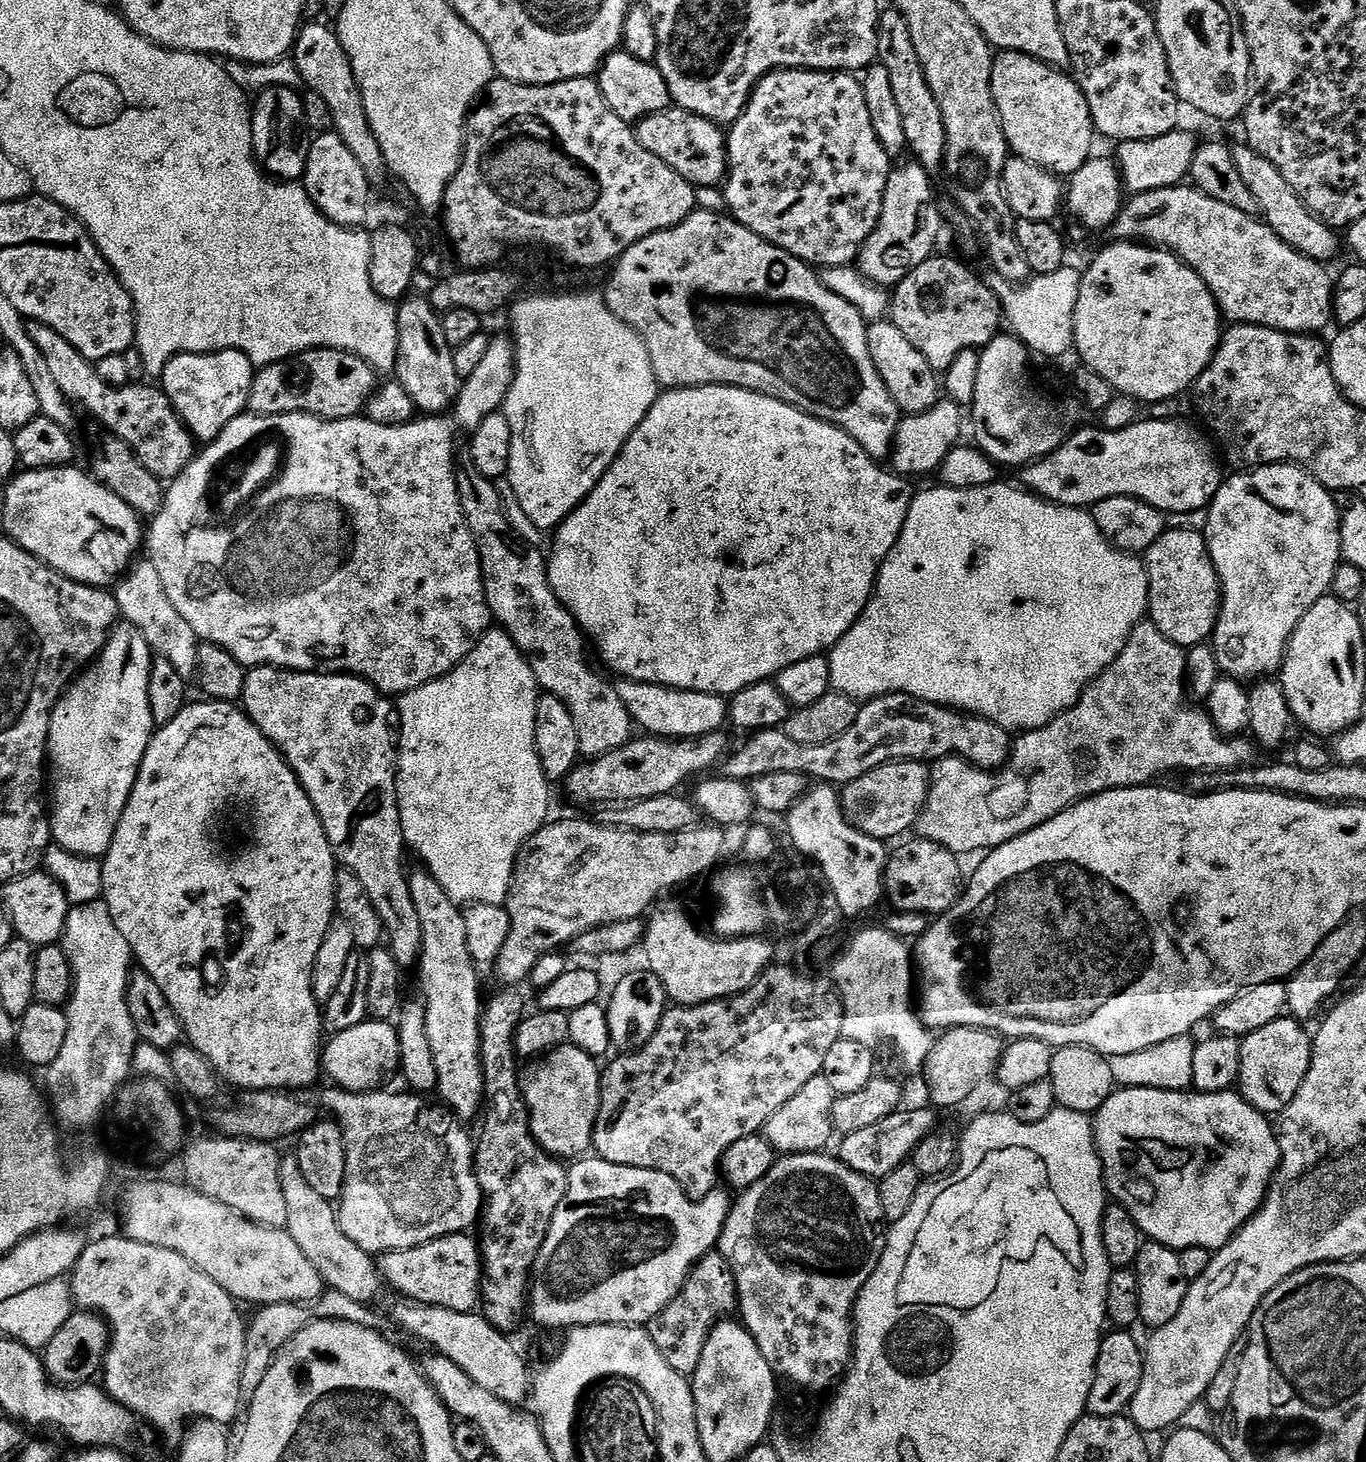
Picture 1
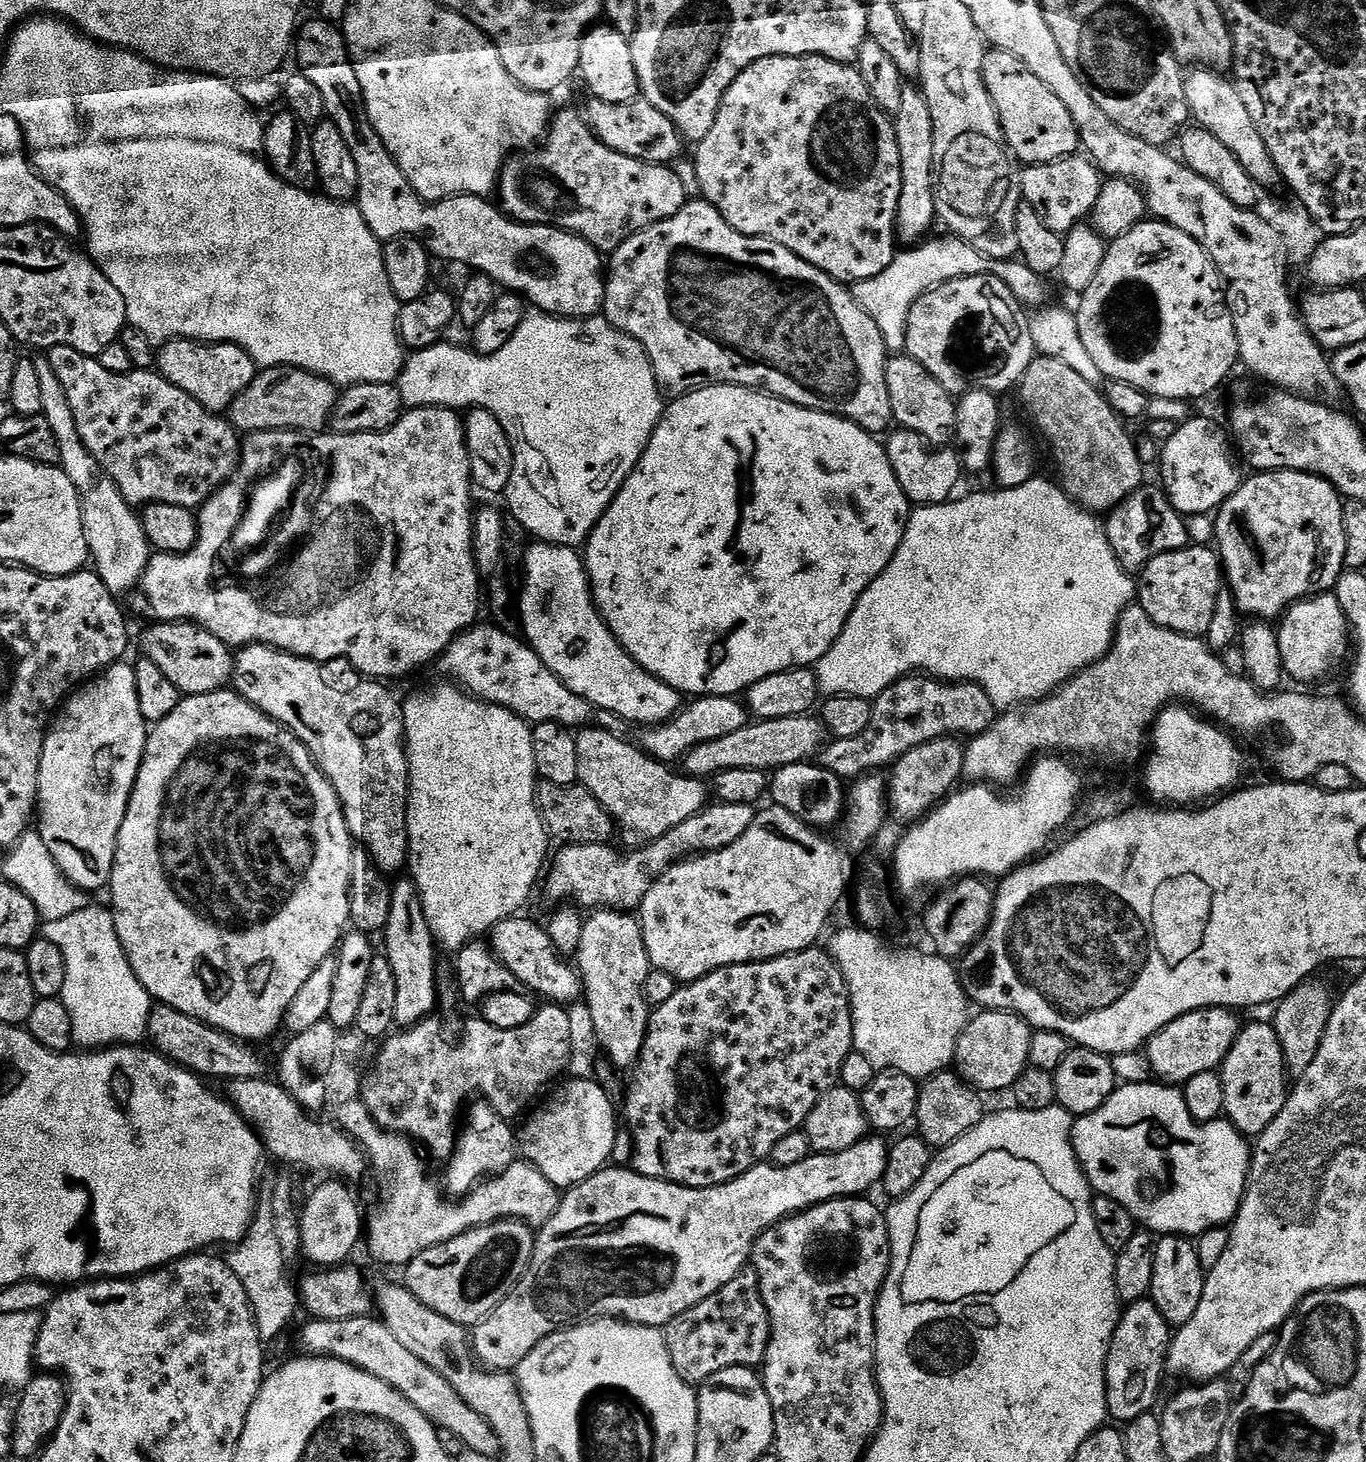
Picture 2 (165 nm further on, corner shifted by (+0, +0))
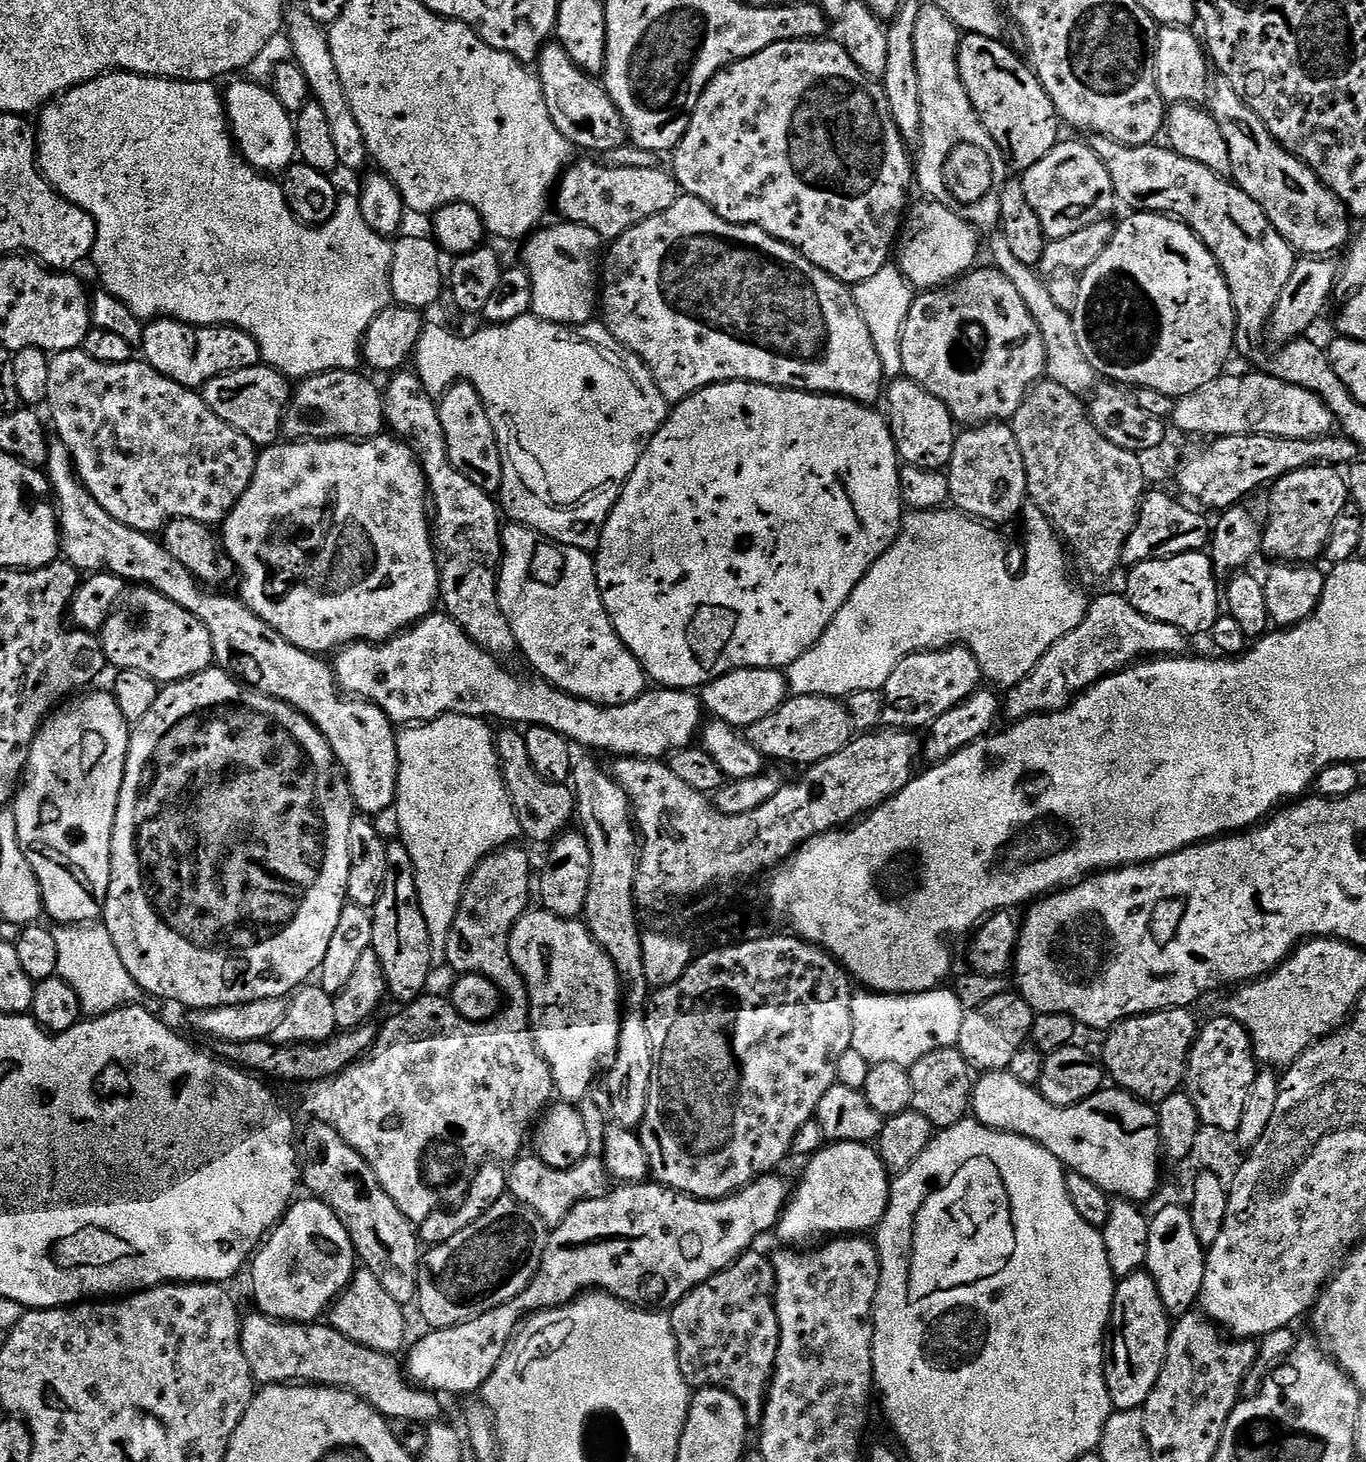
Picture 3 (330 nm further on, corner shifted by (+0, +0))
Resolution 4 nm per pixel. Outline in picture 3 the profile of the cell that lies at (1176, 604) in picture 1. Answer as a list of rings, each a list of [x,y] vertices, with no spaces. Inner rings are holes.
[[[1207,551],[1187,552],[1177,556],[1168,556],[1165,560],[1151,560],[1131,565],[1128,576],[1126,595],[1131,604],[1146,618],[1154,622],[1166,622],[1166,626],[1174,626],[1177,630],[1195,638],[1199,632],[1211,633],[1215,622],[1222,615],[1222,588],[1218,583],[1216,569],[1212,567],[1212,558]]]

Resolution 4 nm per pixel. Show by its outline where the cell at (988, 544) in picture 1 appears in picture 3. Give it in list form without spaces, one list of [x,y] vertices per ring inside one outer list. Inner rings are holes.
[[[1028,506],[1025,507],[1022,513],[1022,521],[1024,520],[1024,545],[1022,545],[1024,570],[1019,574],[1012,573],[1008,568],[1010,548],[1004,545],[1004,540],[996,533],[999,531],[995,527],[978,520],[973,520],[971,516],[966,516],[959,510],[948,511],[909,511],[903,517],[900,525],[900,534],[896,537],[895,542],[892,543],[892,547],[882,554],[882,558],[878,558],[874,562],[874,566],[864,575],[862,582],[858,582],[854,594],[850,594],[850,598],[842,606],[840,613],[830,622],[830,626],[824,632],[824,637],[807,654],[802,658],[798,658],[798,662],[794,662],[787,668],[788,686],[795,695],[847,698],[858,690],[874,690],[875,692],[879,692],[883,689],[884,683],[890,678],[890,674],[894,674],[894,666],[898,666],[898,662],[902,662],[907,656],[913,656],[916,652],[930,652],[953,646],[967,646],[970,649],[974,654],[974,658],[978,658],[978,666],[985,681],[993,680],[996,684],[1015,686],[1022,683],[1036,669],[1036,663],[1063,636],[1070,634],[1081,624],[1084,620],[1084,615],[1088,612],[1089,597],[1084,597],[1083,590],[1072,581],[1072,576],[1068,573],[1068,560],[1070,561],[1070,556],[1066,551],[1066,545],[1060,533],[1053,528],[1052,523],[1048,521],[1046,514],[1042,514],[1040,508]]]

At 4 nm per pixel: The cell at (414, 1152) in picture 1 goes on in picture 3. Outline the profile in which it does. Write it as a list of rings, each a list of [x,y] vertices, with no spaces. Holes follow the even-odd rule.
[[[524,1154],[511,1165],[507,1173],[507,1191],[511,1199],[525,1204],[537,1212],[549,1226],[561,1224],[568,1214],[583,1200],[602,1196],[610,1188],[610,1177],[599,1155],[589,1155],[575,1168],[551,1168],[535,1154]],[[529,1155],[529,1156],[528,1156]],[[513,1167],[513,1168],[512,1168]],[[512,1168],[512,1172],[511,1172]]]

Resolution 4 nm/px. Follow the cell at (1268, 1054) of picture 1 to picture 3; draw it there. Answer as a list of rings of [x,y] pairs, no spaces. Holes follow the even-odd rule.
[[[1224,1014],[1217,1020],[1199,1029],[1192,1055],[1188,1062],[1190,1084],[1196,1087],[1195,1095],[1203,1104],[1202,1116],[1205,1121],[1223,1131],[1238,1132],[1246,1110],[1247,1096],[1255,1084],[1258,1073],[1258,1057],[1252,1043],[1251,1034],[1244,1025]],[[1200,1096],[1201,1097],[1200,1097]],[[1208,1107],[1208,1109],[1206,1108]]]

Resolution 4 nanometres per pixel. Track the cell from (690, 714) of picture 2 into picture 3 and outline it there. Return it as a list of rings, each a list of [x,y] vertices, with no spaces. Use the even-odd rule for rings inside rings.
[[[433,614],[424,617],[415,626],[395,635],[391,640],[380,642],[357,642],[349,644],[335,653],[334,671],[336,673],[336,683],[340,685],[345,693],[351,694],[353,697],[361,700],[366,700],[370,704],[377,704],[396,726],[416,726],[421,722],[429,720],[437,720],[440,716],[447,716],[450,712],[457,712],[459,716],[478,716],[481,718],[491,718],[493,721],[504,720],[505,725],[508,726],[531,726],[537,728],[538,726],[546,726],[550,730],[554,730],[558,734],[562,734],[567,740],[571,740],[573,745],[584,748],[601,748],[604,752],[613,752],[613,757],[616,758],[635,758],[638,760],[660,760],[667,757],[669,754],[678,752],[682,748],[689,747],[693,743],[692,740],[697,739],[698,733],[702,728],[702,719],[700,720],[700,712],[702,713],[702,700],[695,691],[685,690],[683,688],[660,688],[659,690],[645,690],[637,700],[631,700],[625,704],[610,704],[602,705],[596,704],[592,700],[582,700],[578,696],[572,696],[569,692],[563,692],[562,689],[556,688],[549,684],[543,678],[531,678],[527,680],[524,676],[519,676],[516,672],[511,672],[507,668],[505,661],[499,656],[492,655],[487,652],[485,648],[480,646],[478,642],[472,640],[470,634],[466,634],[466,630],[462,630],[462,626],[458,626],[458,622],[452,619],[447,614]]]

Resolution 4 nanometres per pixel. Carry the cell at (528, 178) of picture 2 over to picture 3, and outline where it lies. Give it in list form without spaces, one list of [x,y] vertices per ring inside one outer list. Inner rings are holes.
[[[577,159],[565,167],[555,189],[554,208],[570,224],[590,226],[605,241],[615,242],[626,230],[638,226],[646,218],[654,218],[679,200],[682,189],[671,171],[663,167],[654,170],[614,168],[607,162],[595,164],[595,159]]]

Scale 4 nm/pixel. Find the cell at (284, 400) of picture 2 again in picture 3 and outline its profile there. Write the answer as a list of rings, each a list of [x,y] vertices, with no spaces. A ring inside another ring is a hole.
[[[257,366],[243,368],[237,372],[228,372],[225,376],[214,378],[202,389],[204,401],[234,430],[246,434],[250,442],[257,446],[271,446],[281,439],[284,426],[284,414],[294,391],[289,377],[282,375],[275,368]]]

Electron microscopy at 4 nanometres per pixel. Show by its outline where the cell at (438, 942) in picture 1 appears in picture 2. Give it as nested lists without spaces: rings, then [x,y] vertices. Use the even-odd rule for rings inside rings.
[[[476,1102],[472,1109],[467,1109],[463,1117],[464,1129],[459,1129],[454,1151],[447,1161],[448,1173],[444,1176],[443,1187],[448,1187],[447,1195],[452,1198],[463,1198],[485,1178],[491,1178],[505,1172],[518,1160],[518,1136],[511,1128],[509,1121],[497,1114],[486,1102]]]

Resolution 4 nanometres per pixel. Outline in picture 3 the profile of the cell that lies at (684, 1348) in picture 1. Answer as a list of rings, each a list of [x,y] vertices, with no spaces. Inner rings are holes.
[[[749,1250],[730,1268],[700,1284],[671,1309],[670,1319],[676,1335],[676,1353],[682,1378],[693,1389],[721,1388],[737,1396],[748,1409],[749,1421],[763,1417],[768,1386],[780,1349],[780,1322],[776,1313],[776,1271],[767,1255]]]

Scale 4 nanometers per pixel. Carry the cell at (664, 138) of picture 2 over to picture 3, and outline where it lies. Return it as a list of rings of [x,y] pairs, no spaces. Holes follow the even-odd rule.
[[[549,42],[540,49],[539,64],[538,75],[542,94],[546,98],[546,110],[550,110],[554,126],[558,126],[558,130],[568,139],[569,144],[577,149],[585,148],[588,151],[585,153],[588,154],[607,154],[629,143],[628,126],[614,102],[608,97],[603,83],[577,68],[570,54],[566,54],[559,42]]]

